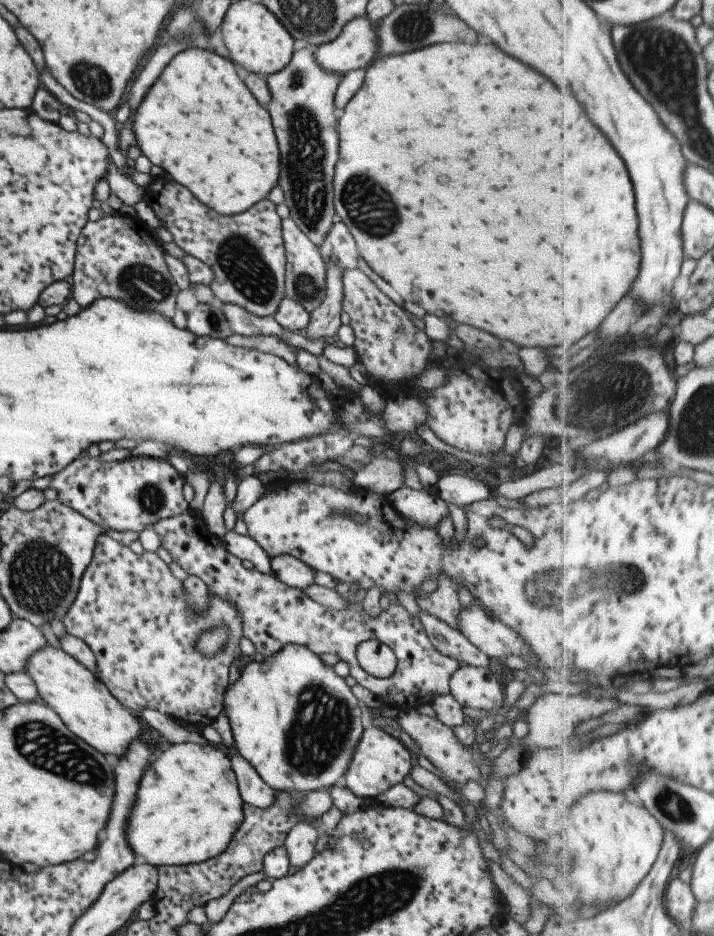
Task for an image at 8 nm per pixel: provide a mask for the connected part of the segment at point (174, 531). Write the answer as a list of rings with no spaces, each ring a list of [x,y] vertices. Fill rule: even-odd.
[[[192,509],[185,513],[167,517],[154,522],[151,528],[160,538],[160,546],[169,554],[171,560],[176,562],[188,575],[195,575],[202,580],[209,592],[219,597],[221,601],[230,603],[239,615],[242,624],[242,636],[250,640],[254,650],[263,656],[271,656],[275,651],[282,649],[283,645],[298,644],[304,646],[317,656],[321,654],[335,654],[339,660],[349,666],[350,675],[359,686],[367,688],[371,694],[388,707],[399,709],[416,709],[420,705],[429,704],[433,697],[448,693],[448,680],[451,674],[460,667],[460,664],[452,658],[443,656],[433,648],[432,642],[423,631],[423,626],[417,617],[409,616],[409,613],[398,604],[394,597],[389,597],[382,602],[381,614],[371,618],[361,608],[353,605],[345,609],[330,609],[313,602],[299,589],[294,589],[278,581],[273,574],[263,574],[255,569],[245,569],[238,558],[229,554],[225,547],[217,542],[217,537],[205,530],[202,517]],[[373,640],[388,646],[396,658],[396,667],[393,674],[388,677],[374,677],[368,675],[356,661],[355,648],[363,641]]]

